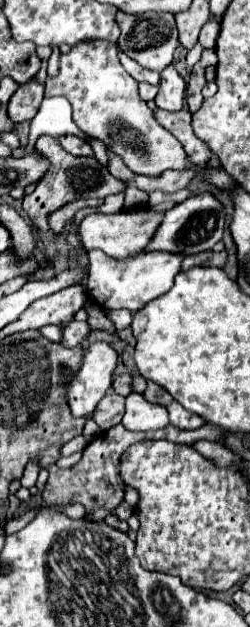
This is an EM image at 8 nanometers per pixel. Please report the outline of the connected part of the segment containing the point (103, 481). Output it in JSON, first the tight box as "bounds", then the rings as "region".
{"bounds":[43,424,225,522],"region":[[[121,424],[109,428],[107,432],[97,434],[87,448],[83,450],[83,458],[73,466],[73,468],[59,468],[57,464],[49,466],[49,480],[45,484],[43,490],[43,500],[47,506],[57,506],[57,504],[69,504],[69,502],[81,502],[89,516],[97,522],[101,522],[107,514],[111,514],[121,502],[123,502],[123,488],[125,482],[121,480],[119,474],[119,458],[125,452],[125,448],[129,448],[131,444],[139,442],[139,440],[177,440],[179,444],[193,444],[197,438],[205,438],[211,442],[223,442],[225,438],[221,436],[221,428],[213,426],[213,424],[205,424],[199,430],[187,432],[187,430],[177,430],[175,426],[167,426],[163,430],[153,430],[153,432],[129,432],[125,430]]]}

